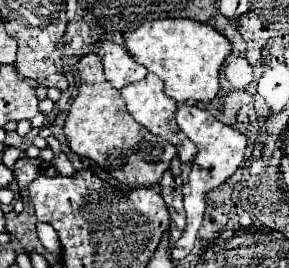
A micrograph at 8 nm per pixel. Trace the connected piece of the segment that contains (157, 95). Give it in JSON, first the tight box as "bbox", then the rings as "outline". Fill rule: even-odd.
{"bbox":[122,73,196,161],"outline":[[[148,73],[142,81],[132,83],[130,87],[122,89],[122,99],[126,101],[126,107],[130,111],[130,115],[148,131],[152,131],[154,135],[166,139],[168,143],[172,143],[178,149],[178,159],[184,161],[192,161],[196,155],[196,145],[178,129],[178,125],[174,123],[174,113],[176,113],[176,101],[164,95],[164,83],[160,77],[156,77],[154,73]]]}

